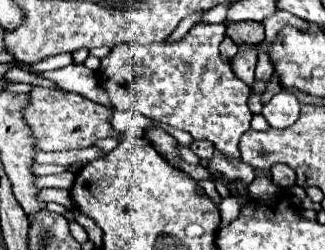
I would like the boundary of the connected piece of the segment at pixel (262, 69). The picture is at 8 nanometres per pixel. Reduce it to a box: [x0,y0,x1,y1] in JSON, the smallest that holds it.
[255,48,273,82]

